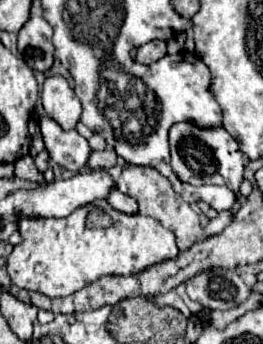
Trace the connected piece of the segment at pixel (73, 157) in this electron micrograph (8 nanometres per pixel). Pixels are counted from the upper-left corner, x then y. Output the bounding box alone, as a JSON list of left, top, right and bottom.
[39,116,91,172]

